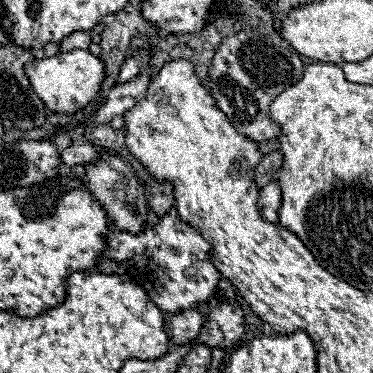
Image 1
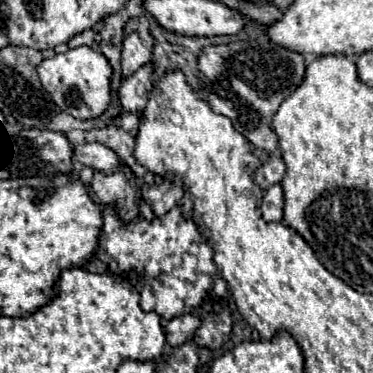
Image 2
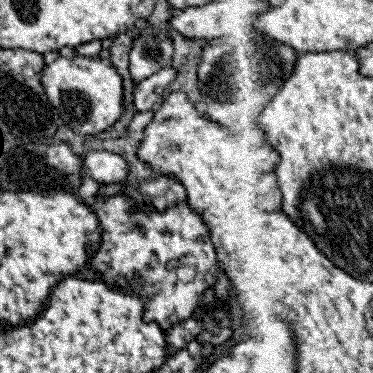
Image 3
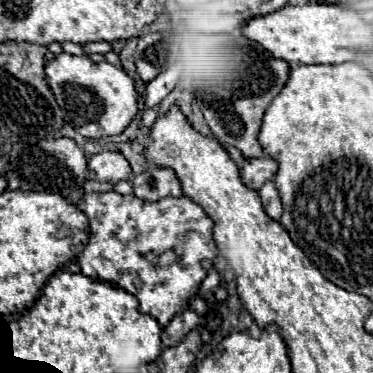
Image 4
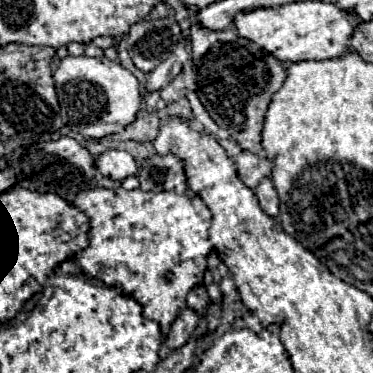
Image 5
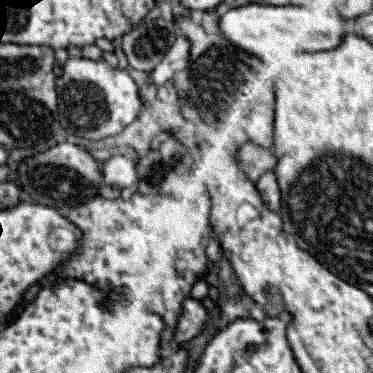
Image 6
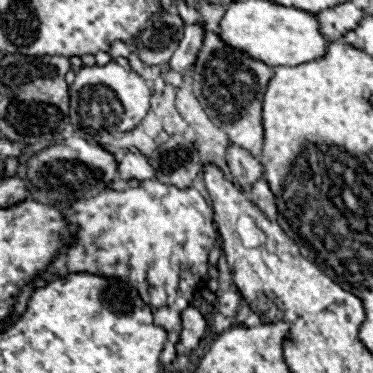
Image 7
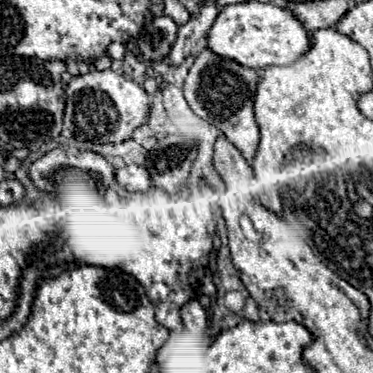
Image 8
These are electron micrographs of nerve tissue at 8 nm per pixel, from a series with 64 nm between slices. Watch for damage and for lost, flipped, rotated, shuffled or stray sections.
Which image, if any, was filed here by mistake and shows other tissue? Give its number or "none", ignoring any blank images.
none

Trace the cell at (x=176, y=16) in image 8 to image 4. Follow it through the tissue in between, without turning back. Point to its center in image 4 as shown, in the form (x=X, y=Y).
(x=233, y=81)

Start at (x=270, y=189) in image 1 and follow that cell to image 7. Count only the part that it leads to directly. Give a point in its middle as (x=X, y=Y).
(x=260, y=195)

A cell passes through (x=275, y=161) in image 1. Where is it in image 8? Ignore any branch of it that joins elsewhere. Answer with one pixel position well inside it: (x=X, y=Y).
(x=231, y=165)

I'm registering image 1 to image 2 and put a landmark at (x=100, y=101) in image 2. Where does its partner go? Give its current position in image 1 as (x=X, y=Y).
(x=97, y=103)

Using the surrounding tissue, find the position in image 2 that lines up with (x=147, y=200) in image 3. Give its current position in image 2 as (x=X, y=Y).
(x=146, y=197)

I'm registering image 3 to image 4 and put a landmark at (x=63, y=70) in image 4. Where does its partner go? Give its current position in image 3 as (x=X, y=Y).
(x=65, y=76)

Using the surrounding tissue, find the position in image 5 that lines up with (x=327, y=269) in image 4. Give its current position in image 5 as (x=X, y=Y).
(x=336, y=263)

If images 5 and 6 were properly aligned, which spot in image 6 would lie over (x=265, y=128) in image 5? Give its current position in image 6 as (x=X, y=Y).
(x=276, y=122)

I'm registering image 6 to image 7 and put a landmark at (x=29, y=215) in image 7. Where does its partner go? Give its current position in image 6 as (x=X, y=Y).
(x=29, y=220)

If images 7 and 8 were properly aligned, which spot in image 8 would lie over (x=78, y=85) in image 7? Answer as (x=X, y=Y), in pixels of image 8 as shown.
(x=68, y=86)

